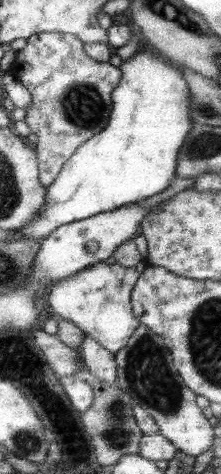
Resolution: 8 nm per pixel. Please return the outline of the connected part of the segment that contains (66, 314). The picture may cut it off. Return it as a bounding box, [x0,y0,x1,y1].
[50,264,140,354]

